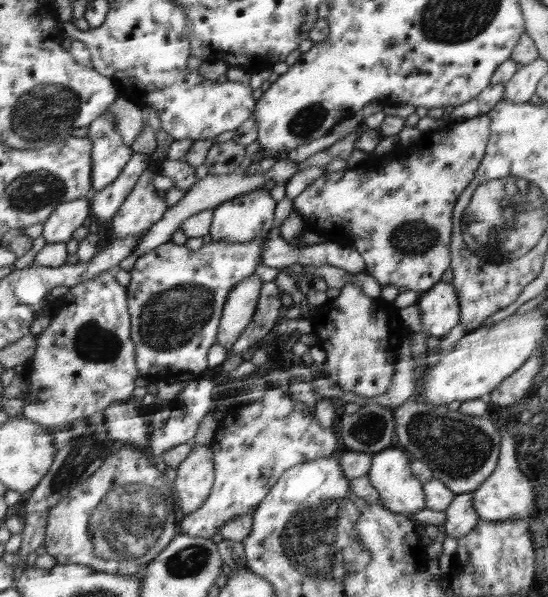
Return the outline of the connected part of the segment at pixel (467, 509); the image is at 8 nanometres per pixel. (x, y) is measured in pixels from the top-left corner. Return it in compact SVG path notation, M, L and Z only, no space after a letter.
M472 492L455 495L454 501L447 507L444 528L446 536L462 538L474 530L480 517L474 507Z

